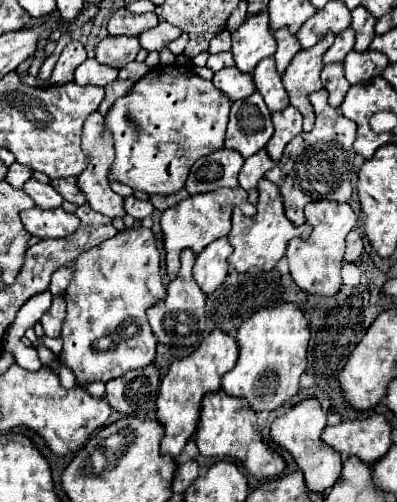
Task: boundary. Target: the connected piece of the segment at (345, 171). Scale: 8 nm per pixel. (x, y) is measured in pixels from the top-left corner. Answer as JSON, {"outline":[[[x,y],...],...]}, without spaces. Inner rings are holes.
{"outline":[[[326,89],[310,93],[310,103],[316,113],[316,123],[310,133],[300,133],[288,143],[284,149],[282,159],[278,165],[264,175],[268,181],[272,181],[282,197],[286,217],[294,225],[304,225],[304,207],[312,201],[338,201],[346,203],[352,195],[352,161],[354,161],[354,149],[352,143],[356,139],[356,123],[340,115],[334,107],[328,105],[328,93]]]}

